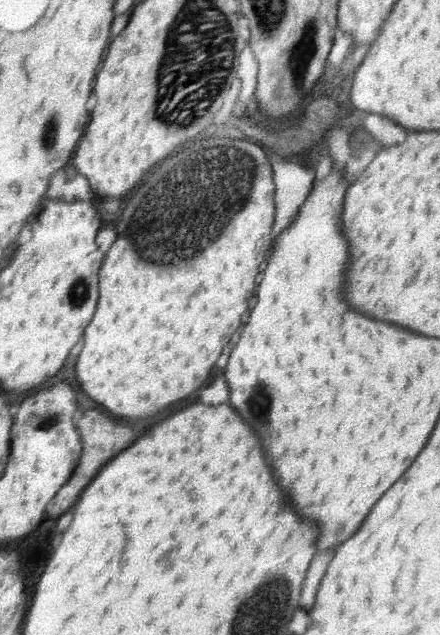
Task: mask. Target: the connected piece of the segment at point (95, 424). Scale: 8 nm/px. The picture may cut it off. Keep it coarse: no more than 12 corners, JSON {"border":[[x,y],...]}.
{"border":[[98,409],[76,423],[79,464],[46,506],[58,519],[97,473],[136,439]]}

